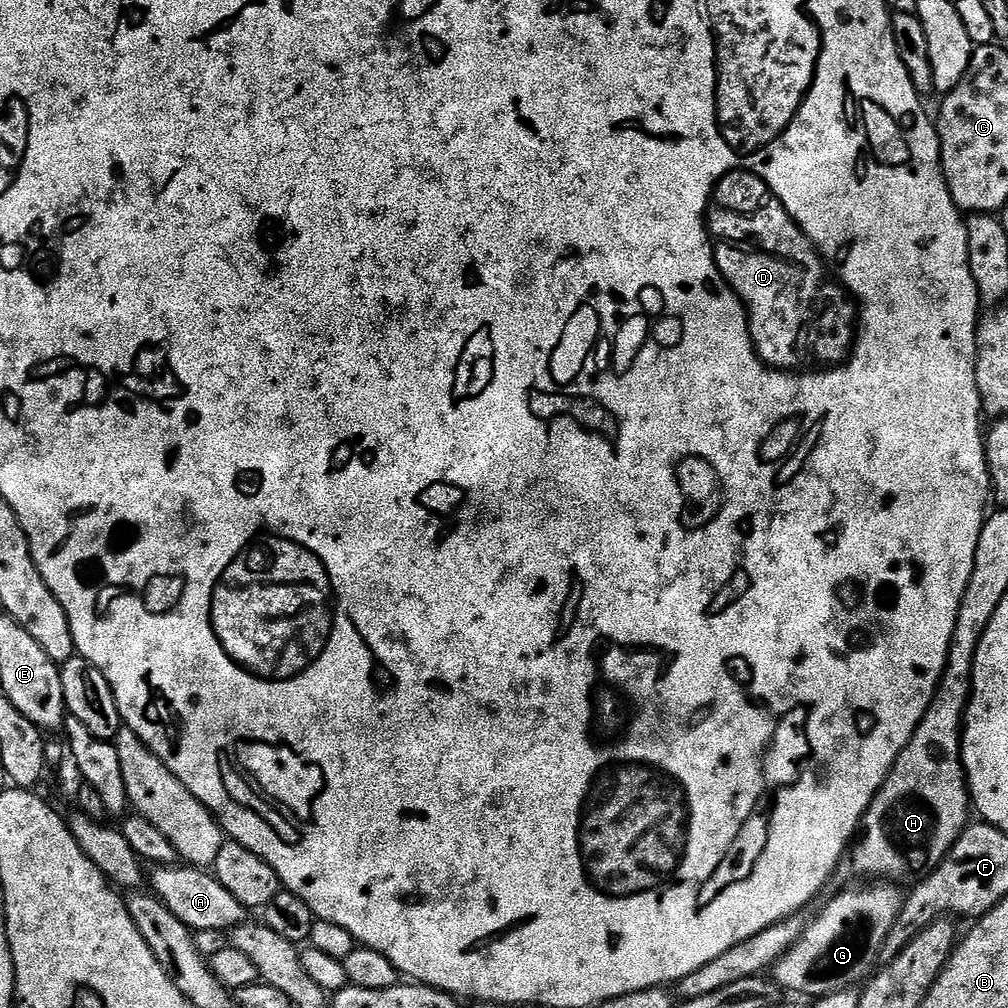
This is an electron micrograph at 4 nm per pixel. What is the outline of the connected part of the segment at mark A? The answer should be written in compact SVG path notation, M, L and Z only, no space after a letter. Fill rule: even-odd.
M156 866L151 871L150 888L152 884L156 899L168 907L174 918L182 918L189 930L228 932L247 921L248 910L217 882L215 875L195 866Z

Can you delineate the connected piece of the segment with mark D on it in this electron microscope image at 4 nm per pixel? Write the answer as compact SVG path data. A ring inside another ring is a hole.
M727 172L712 191L706 223L718 270L748 309L752 347L769 368L824 370L848 359L858 331L858 305L839 283L824 277L826 265L820 253L758 174Z

